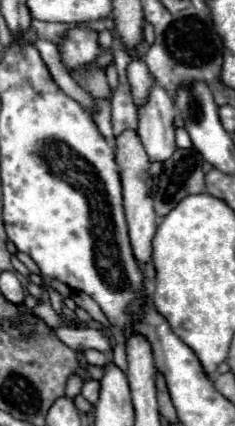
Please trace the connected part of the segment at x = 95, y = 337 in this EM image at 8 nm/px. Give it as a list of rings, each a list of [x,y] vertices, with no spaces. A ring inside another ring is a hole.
[[[52,327],[52,333],[70,349],[74,351],[86,351],[86,349],[98,349],[102,353],[110,353],[110,341],[108,337],[90,327]]]

